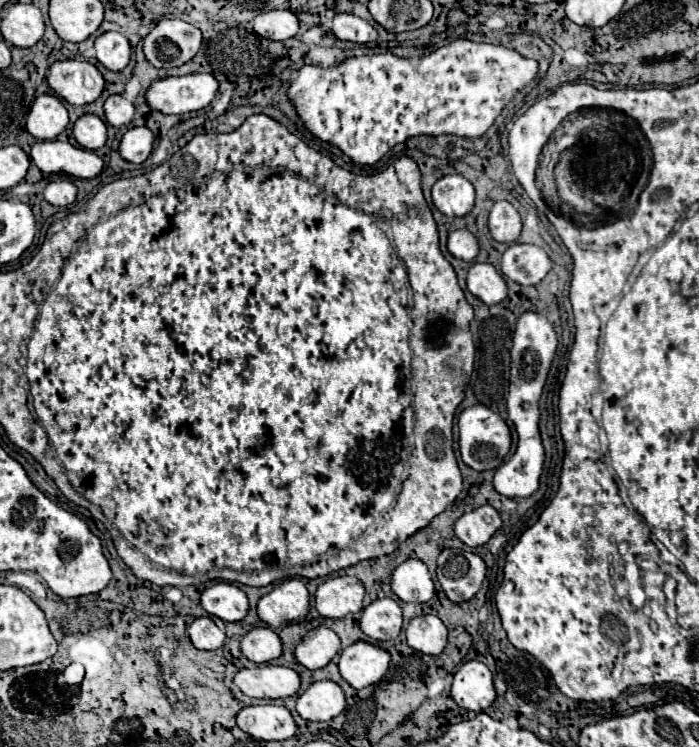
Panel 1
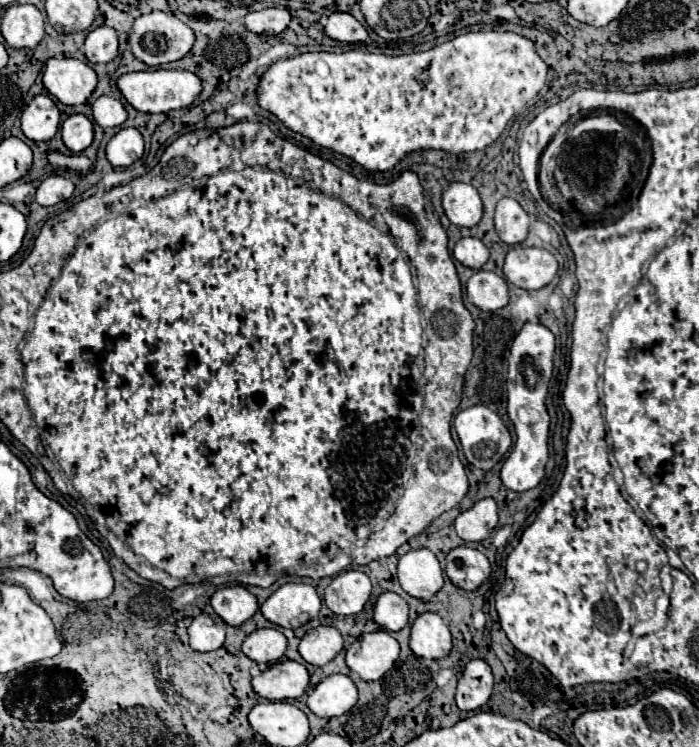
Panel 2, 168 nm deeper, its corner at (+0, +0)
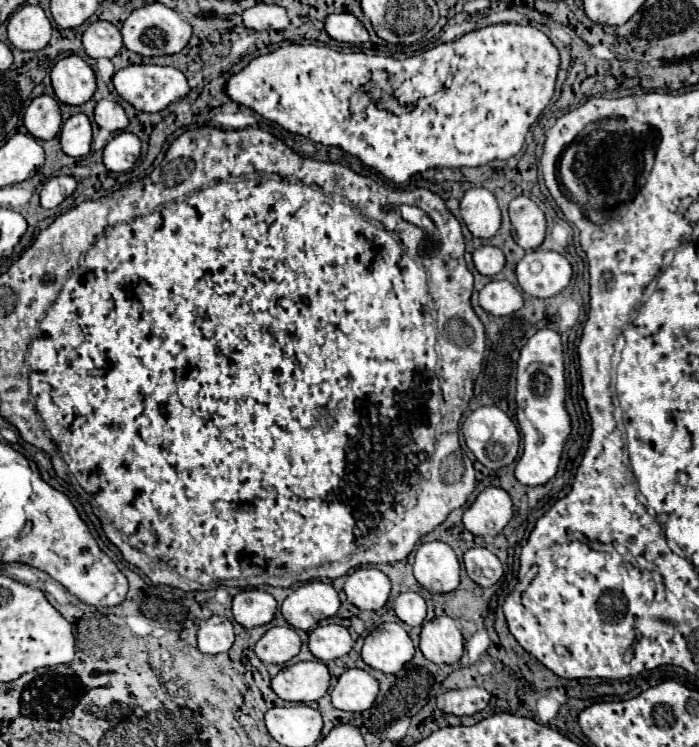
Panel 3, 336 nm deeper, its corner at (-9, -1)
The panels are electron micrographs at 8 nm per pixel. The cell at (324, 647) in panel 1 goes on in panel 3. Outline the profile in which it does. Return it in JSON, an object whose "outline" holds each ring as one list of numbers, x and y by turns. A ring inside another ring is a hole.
{"outline":[[337,624,317,626,309,634,309,650,321,662,341,658,349,654,351,648,353,648,353,638,343,626,337,626]]}

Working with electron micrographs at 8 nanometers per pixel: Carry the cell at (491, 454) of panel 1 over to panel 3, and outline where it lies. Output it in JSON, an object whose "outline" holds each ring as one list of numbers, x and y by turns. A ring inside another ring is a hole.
{"outline":[[483,406,483,408,477,408,473,414,469,414,465,420,463,420,463,436,465,436,465,444,467,448,475,454,475,458,491,468,491,470,497,470,497,468,503,468,503,466,509,466,517,452,519,452,519,432,517,432,517,426,513,424,513,420,497,406]]}

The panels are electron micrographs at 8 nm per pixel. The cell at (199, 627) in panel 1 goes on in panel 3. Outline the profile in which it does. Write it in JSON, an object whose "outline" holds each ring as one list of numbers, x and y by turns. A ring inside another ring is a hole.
{"outline":[[211,616,201,622,197,632,199,650,203,654,219,654,227,652,233,646,233,624,225,616]]}

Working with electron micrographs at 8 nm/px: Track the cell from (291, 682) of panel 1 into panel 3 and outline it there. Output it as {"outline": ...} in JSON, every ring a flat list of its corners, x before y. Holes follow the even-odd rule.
{"outline":[[297,662,271,678,273,692,287,702,315,702,327,694,329,670,323,662]]}

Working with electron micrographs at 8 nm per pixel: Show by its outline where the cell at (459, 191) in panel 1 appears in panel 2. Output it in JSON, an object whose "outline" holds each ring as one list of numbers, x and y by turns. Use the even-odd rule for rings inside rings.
{"outline":[[452,183,442,195,442,205,446,217,458,227,478,225,484,213,478,191,468,183]]}

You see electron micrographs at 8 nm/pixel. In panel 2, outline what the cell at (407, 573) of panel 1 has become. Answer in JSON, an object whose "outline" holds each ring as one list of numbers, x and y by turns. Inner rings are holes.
{"outline":[[410,549,400,557,398,579,406,593,418,599,430,599,444,585,440,561,430,549]]}

